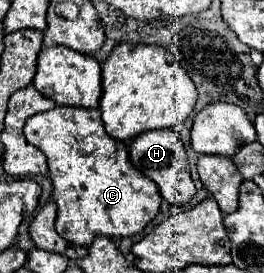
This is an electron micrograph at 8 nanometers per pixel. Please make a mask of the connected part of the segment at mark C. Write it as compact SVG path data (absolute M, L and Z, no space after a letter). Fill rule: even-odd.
M55 107L29 117L23 131L27 141L47 157L57 203L55 229L65 241L87 247L95 235L137 235L159 213L163 199L157 185L131 165L125 143L105 133L99 109Z

